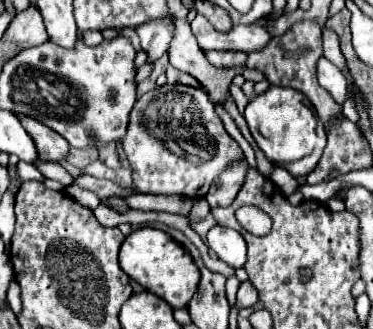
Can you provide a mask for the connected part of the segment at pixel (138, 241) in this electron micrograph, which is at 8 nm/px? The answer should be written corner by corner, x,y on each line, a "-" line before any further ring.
141,227
131,235
127,235
119,249
119,265
133,281
165,299
173,309
187,307
193,293
197,291
199,269
195,267
191,255
159,229

